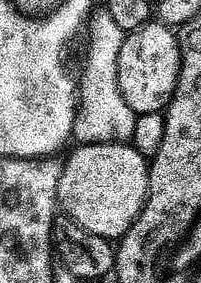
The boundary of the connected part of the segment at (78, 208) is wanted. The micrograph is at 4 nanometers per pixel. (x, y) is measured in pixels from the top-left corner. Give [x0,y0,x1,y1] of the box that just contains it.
[57,144,150,239]

